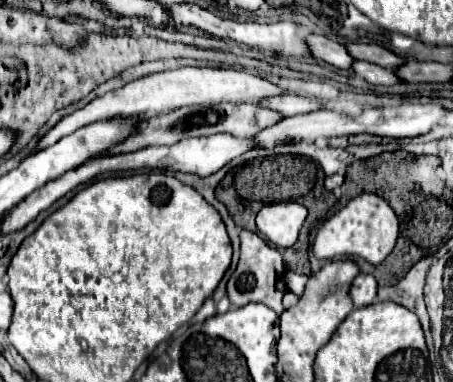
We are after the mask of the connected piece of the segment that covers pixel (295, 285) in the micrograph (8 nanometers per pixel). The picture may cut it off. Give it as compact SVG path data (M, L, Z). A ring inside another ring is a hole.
M289 272L289 274L287 274L287 286L289 286L289 290L295 292L297 296L303 294L305 282L307 282L307 276L297 276L295 272Z

